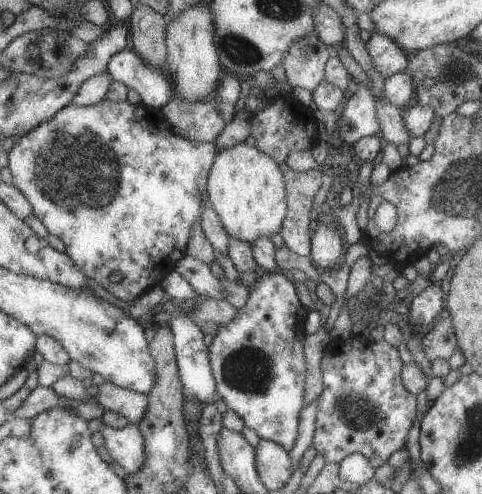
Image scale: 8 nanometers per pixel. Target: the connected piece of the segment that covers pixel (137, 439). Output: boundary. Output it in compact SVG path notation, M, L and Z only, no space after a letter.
M128 424L121 429L101 426L103 446L111 459L125 472L133 474L145 462L143 436L136 424Z

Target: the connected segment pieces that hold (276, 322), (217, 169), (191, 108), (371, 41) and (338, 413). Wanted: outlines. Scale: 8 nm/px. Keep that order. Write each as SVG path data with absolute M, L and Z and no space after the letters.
M281 270L263 273L249 288L247 300L237 309L237 314L229 322L217 324L213 340L207 347L216 398L223 400L227 409L235 412L259 439L275 442L287 452L297 440L299 414L304 406L305 362L302 348L307 312L298 300L295 285L295 281Z
M243 142L215 153L207 175L206 195L231 238L255 244L259 238L269 238L281 230L287 210L283 175L277 163L254 146Z
M173 96L160 111L171 130L187 142L213 143L225 123L213 99L187 102Z
M371 32L365 45L373 70L381 74L381 78L389 78L392 74L403 73L407 68L406 53L385 34Z
M363 338L360 341L357 348L348 348L347 352L339 348L335 348L335 352L329 348L322 350L320 370L323 390L317 402L312 446L325 462L339 463L345 456L357 453L376 469L387 462L395 451L405 448L408 430L416 418L416 396L401 384L401 358L393 346L385 341Z

